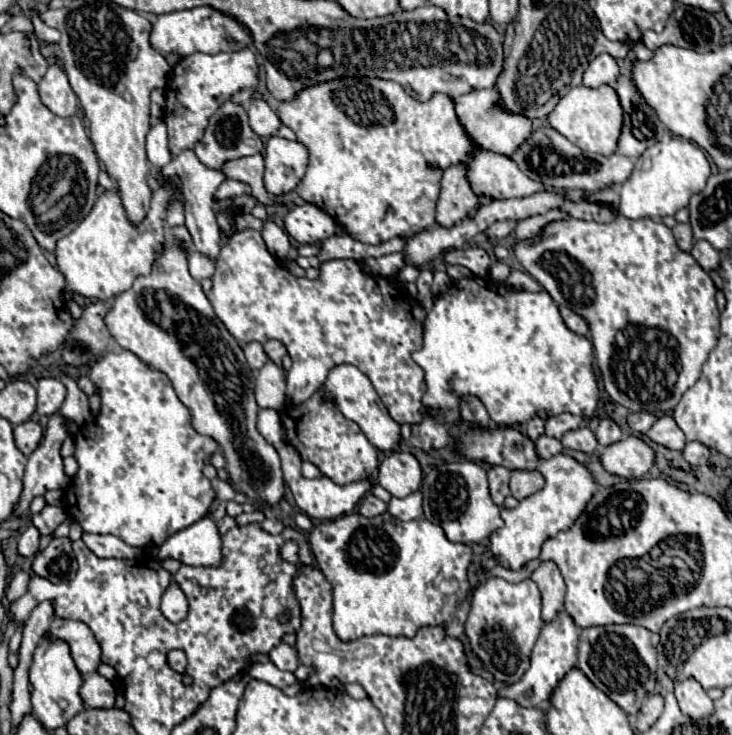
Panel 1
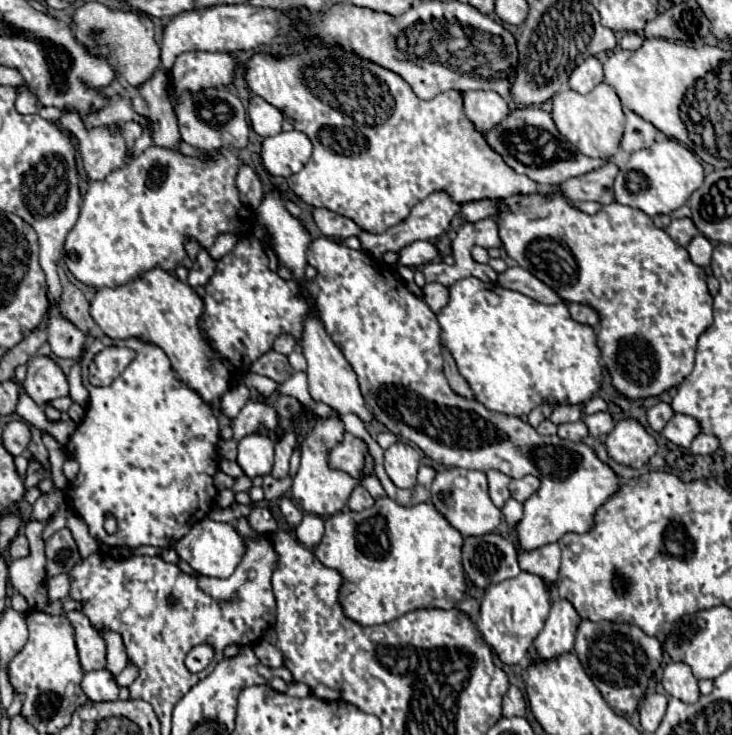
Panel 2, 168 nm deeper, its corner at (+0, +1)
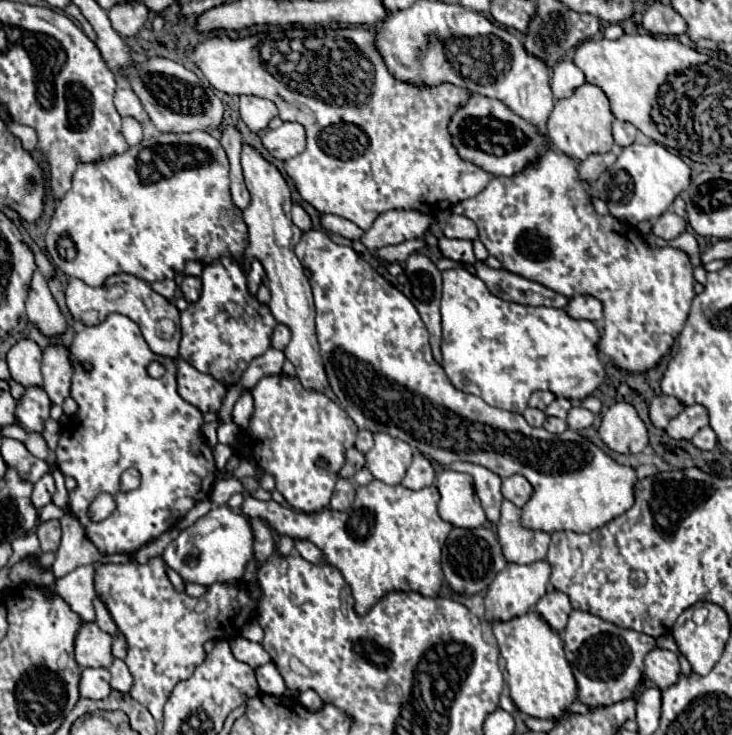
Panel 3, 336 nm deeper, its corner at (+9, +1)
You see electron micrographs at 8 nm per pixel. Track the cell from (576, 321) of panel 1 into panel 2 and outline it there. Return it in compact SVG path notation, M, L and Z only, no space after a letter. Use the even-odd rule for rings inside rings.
M569 303L569 313L571 317L577 321L577 323L585 323L585 325L591 325L595 327L599 323L599 315L593 307L589 305L581 305L581 303Z

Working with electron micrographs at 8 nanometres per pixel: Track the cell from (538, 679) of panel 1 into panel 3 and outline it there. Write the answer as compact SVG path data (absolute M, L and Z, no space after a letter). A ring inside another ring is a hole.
M548 591L538 603L536 603L536 613L556 631L560 633L566 627L568 621L568 611L572 611L570 601L564 593L560 591Z

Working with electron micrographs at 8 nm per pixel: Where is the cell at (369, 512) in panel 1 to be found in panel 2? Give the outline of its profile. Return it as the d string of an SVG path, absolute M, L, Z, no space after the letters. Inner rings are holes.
M357 485L357 487L351 491L351 497L349 497L349 501L347 501L349 509L353 509L353 511L367 509L367 507L371 507L373 503L375 503L375 499L367 493L367 489L365 489L363 485Z

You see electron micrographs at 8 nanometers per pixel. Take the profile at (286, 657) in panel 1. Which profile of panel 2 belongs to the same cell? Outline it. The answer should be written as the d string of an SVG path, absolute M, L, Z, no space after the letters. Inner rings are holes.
M259 641L259 643L255 643L255 645L253 645L253 651L255 651L257 659L259 659L263 665L271 667L271 669L279 669L279 667L283 665L281 651L279 651L275 645L267 643L267 641Z

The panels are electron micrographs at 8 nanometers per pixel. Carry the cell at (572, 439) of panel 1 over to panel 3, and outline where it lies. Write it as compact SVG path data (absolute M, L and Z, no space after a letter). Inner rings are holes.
M548 417L546 423L544 423L544 429L550 431L550 433L564 433L568 429L566 421L564 419L558 419L558 417Z

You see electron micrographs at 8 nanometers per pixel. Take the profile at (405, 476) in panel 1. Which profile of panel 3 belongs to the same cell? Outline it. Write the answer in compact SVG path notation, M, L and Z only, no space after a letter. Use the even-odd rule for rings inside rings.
M376 433L374 447L366 453L366 469L370 469L376 479L398 485L412 463L412 455L414 451L408 443L394 439L388 433Z

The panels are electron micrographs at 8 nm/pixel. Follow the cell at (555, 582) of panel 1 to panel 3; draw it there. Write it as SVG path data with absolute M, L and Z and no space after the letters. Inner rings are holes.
M502 501L498 541L508 563L534 563L546 559L550 535L524 529L520 525L520 509L510 501Z

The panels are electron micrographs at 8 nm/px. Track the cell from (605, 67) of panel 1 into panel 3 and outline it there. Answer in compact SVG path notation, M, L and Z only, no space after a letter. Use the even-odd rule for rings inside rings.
M560 61L554 67L554 75L550 81L554 99L570 97L576 91L576 87L580 87L582 83L586 83L586 77L572 61Z

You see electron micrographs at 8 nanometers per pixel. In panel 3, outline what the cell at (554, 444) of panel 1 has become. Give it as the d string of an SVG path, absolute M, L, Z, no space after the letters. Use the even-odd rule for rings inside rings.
M528 407L522 415L524 415L524 419L526 419L532 427L542 427L544 421L546 421L546 415L544 415L540 409L532 409L532 407Z

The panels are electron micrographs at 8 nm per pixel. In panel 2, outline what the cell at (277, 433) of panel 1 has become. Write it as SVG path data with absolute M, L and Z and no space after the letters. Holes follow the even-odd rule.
M249 401L241 413L233 419L231 427L233 427L233 439L239 441L245 435L255 433L259 427L267 427L271 433L271 439L277 443L279 441L279 433L277 433L277 413L273 413L273 407L265 405L265 403L255 403Z

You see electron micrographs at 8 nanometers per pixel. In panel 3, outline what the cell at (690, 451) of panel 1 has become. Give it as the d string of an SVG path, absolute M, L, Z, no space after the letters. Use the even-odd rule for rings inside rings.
M704 427L704 429L700 429L700 431L692 437L692 443L694 443L698 449L714 449L714 447L716 447L716 433L714 433L710 427Z

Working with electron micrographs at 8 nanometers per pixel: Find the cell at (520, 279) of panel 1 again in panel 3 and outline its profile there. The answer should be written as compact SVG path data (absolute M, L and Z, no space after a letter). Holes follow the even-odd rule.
M476 261L476 275L488 285L488 289L492 289L492 293L496 293L496 297L504 301L516 301L522 305L544 305L556 309L564 309L568 303L568 297L558 295L540 283L528 281L526 277L520 277L506 269L490 269L482 261Z

